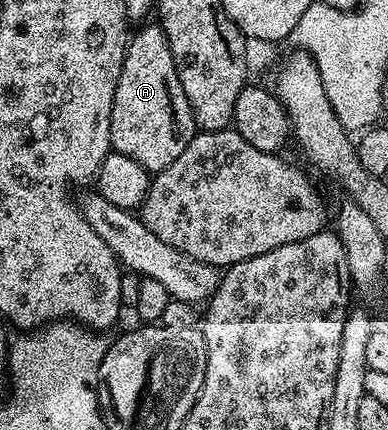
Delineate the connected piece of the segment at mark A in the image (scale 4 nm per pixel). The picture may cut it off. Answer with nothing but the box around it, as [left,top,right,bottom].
[110,25,196,172]

